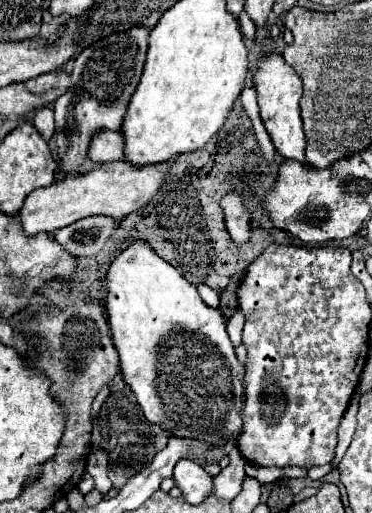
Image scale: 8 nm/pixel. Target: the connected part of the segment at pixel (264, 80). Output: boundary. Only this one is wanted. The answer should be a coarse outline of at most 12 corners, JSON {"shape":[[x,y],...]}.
{"shape":[[273,53],[251,81],[277,153],[311,167],[301,79]]}

